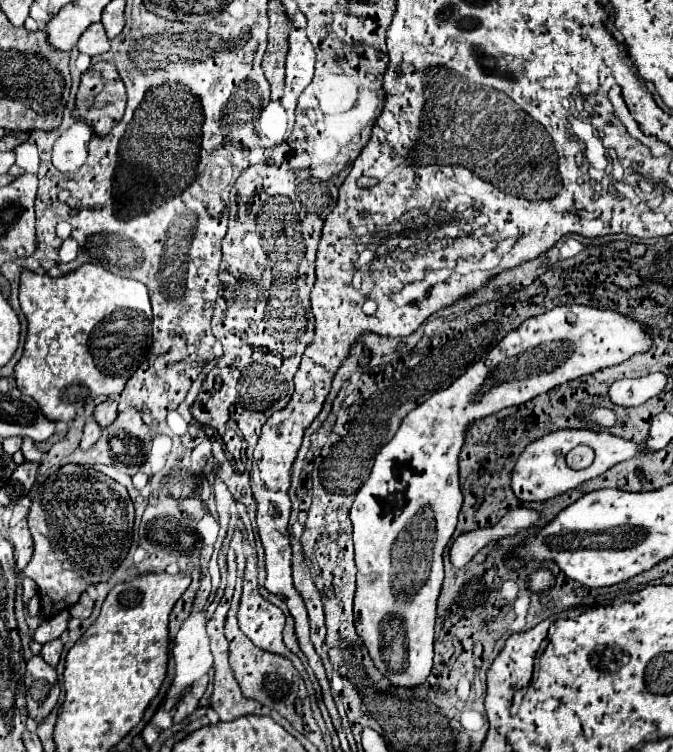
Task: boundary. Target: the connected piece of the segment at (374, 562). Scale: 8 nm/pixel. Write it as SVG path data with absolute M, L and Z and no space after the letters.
M562 305L562 307L554 307L552 311L544 313L544 315L538 315L538 317L532 317L528 321L524 321L516 331L508 333L496 347L494 351L488 353L488 357L484 361L478 361L474 363L464 375L460 375L448 389L444 391L438 391L434 393L428 401L424 401L420 407L416 407L414 411L410 411L398 433L394 435L394 439L390 443L386 443L380 453L376 455L376 461L374 461L374 467L372 467L372 473L368 477L368 481L360 487L360 491L356 493L356 499L354 499L354 505L352 505L352 511L350 511L350 519L352 519L352 525L354 525L354 553L356 553L356 567L358 567L358 591L356 591L356 597L354 597L354 617L356 617L356 631L358 635L362 637L366 649L370 651L370 657L374 659L376 667L386 675L386 679L390 679L392 685L398 685L398 687L416 687L420 685L422 681L426 681L426 677L430 675L432 671L432 643L434 643L434 621L436 621L436 599L438 599L438 593L440 593L440 587L442 587L442 579L444 579L444 565L442 565L442 555L444 555L444 549L448 547L450 539L452 539L452 533L456 529L456 523L458 523L458 513L460 513L460 507L462 507L462 491L460 491L460 479L458 479L458 455L462 451L462 445L464 445L464 439L466 439L466 431L470 429L472 423L484 419L484 417L490 417L492 413L498 413L500 409L506 409L506 407L520 407L524 403L528 403L530 399L542 395L542 393L548 393L550 389L566 383L566 381L572 381L572 379L578 379L582 375L588 375L590 371L598 371L598 369L604 369L604 367L612 367L612 365L618 365L622 361L626 361L628 357L640 353L640 351L646 351L652 343L652 337L646 335L646 327L630 317L624 317L620 313L614 313L614 311L604 311L604 309L594 309L594 307L586 307L586 305Z

